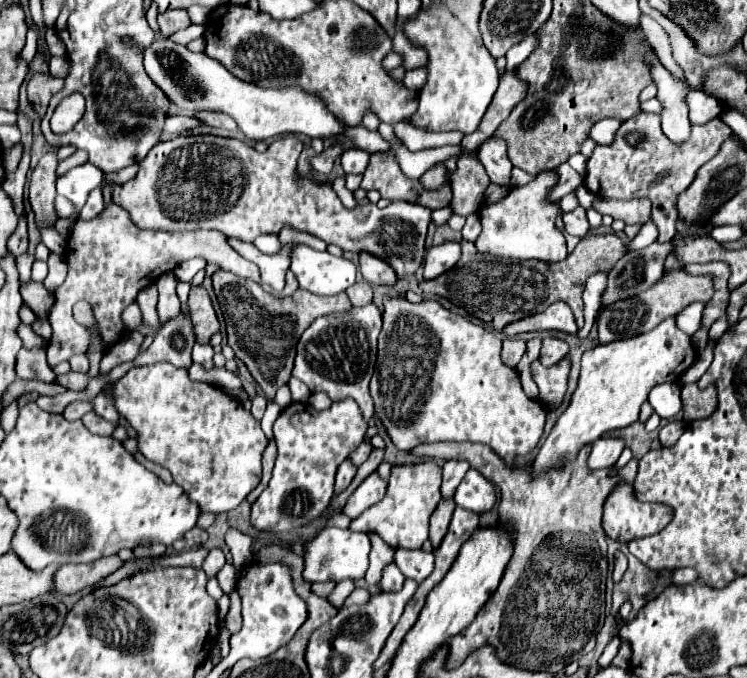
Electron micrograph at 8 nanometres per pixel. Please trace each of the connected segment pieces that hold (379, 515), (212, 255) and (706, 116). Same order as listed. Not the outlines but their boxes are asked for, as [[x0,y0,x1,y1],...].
[[350,461,442,549],[46,203,262,369],[688,91,722,125]]

